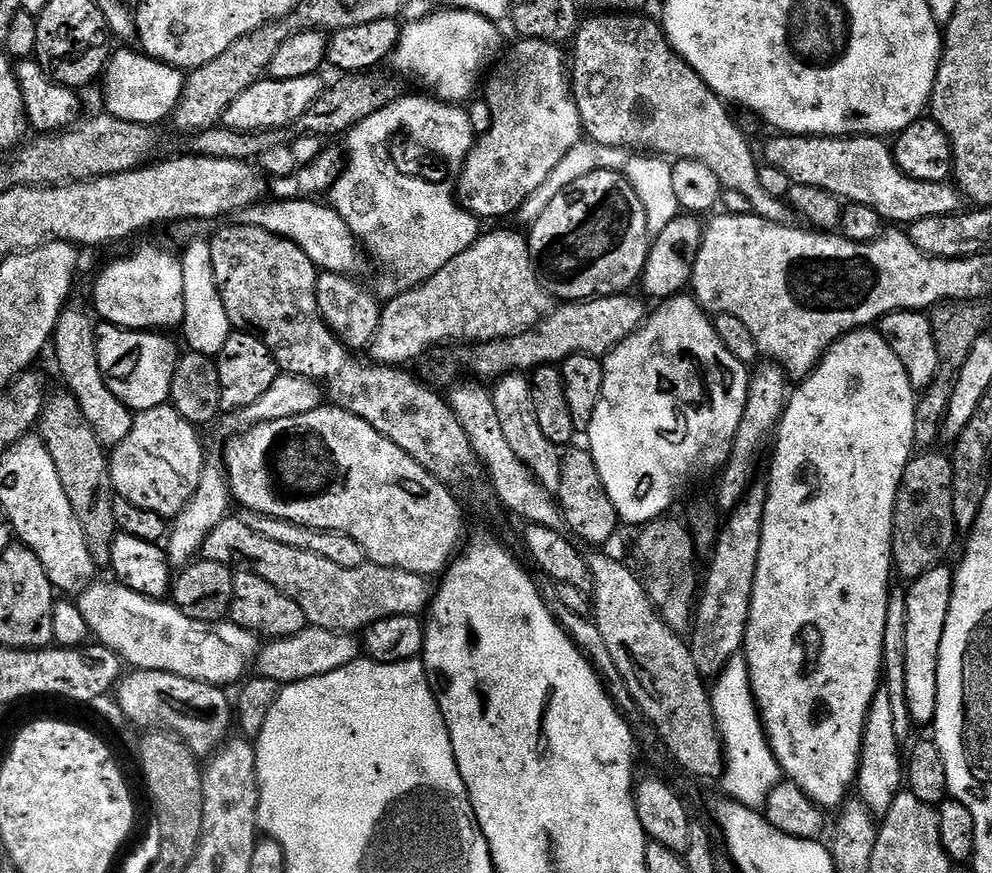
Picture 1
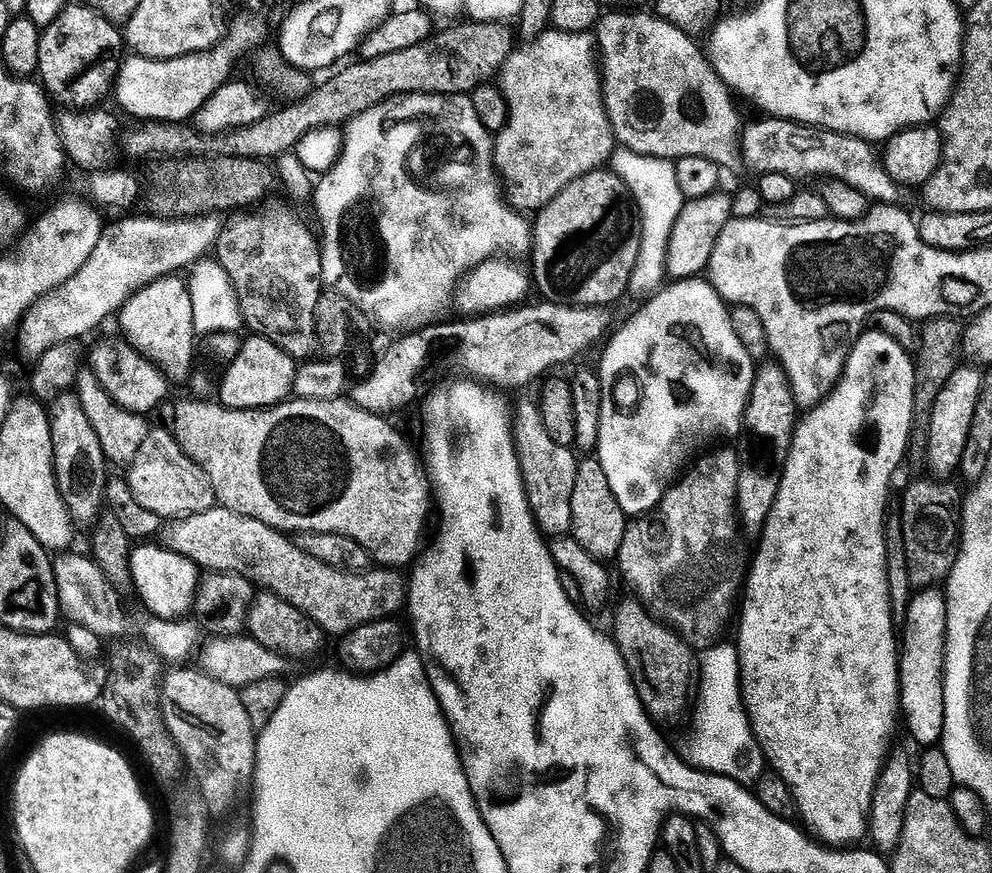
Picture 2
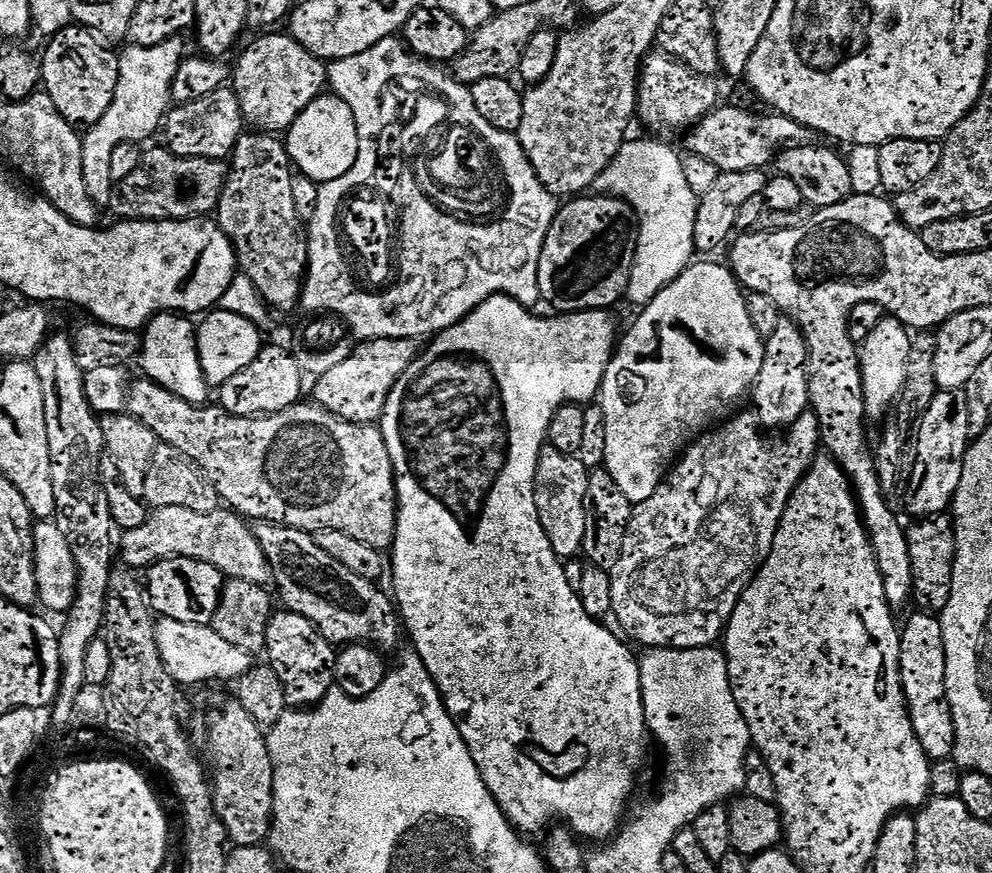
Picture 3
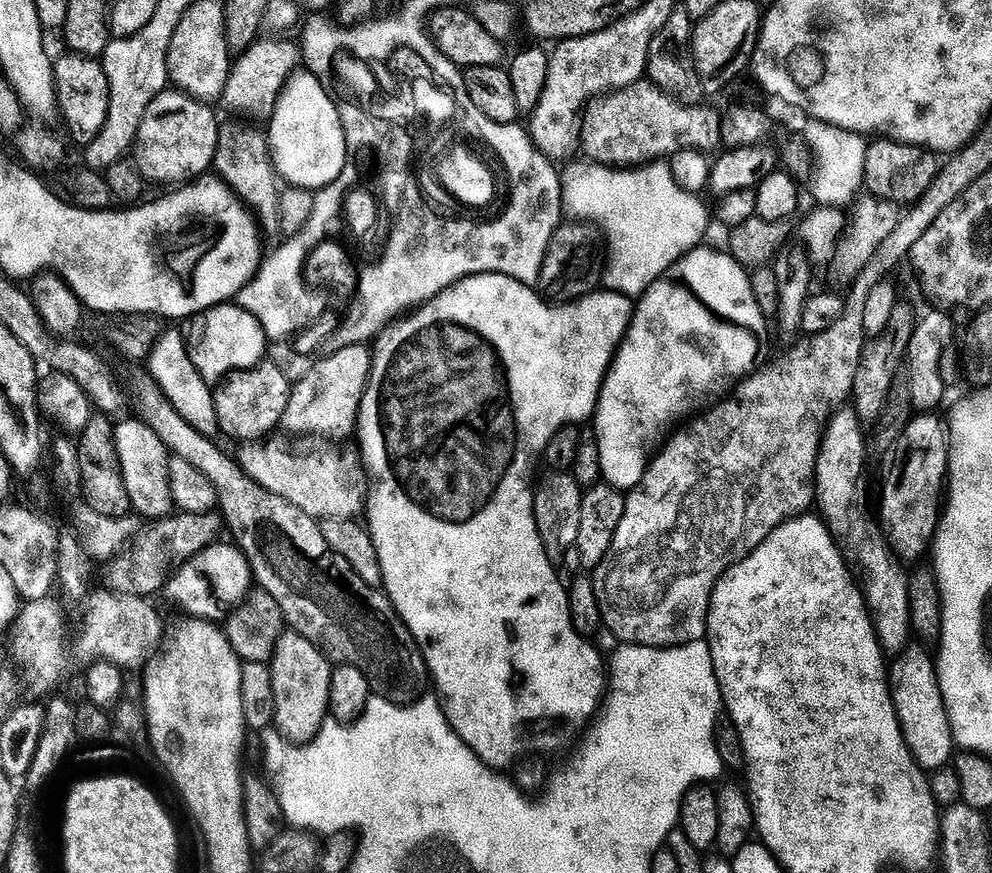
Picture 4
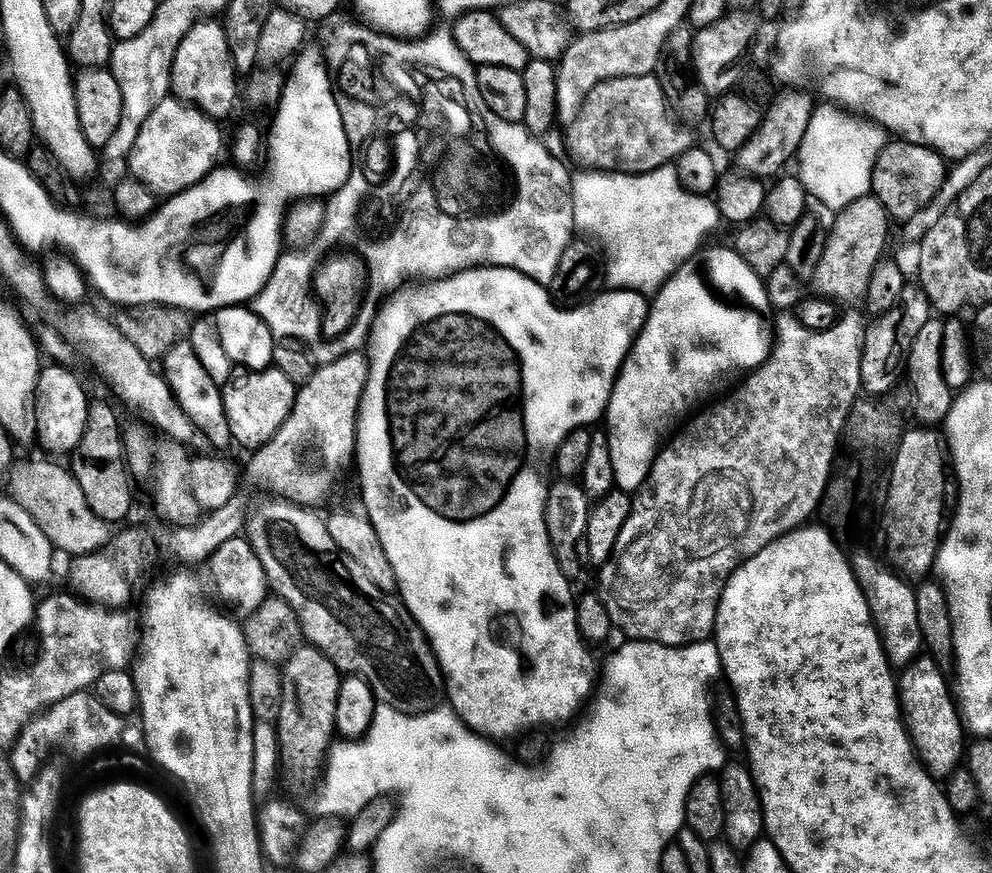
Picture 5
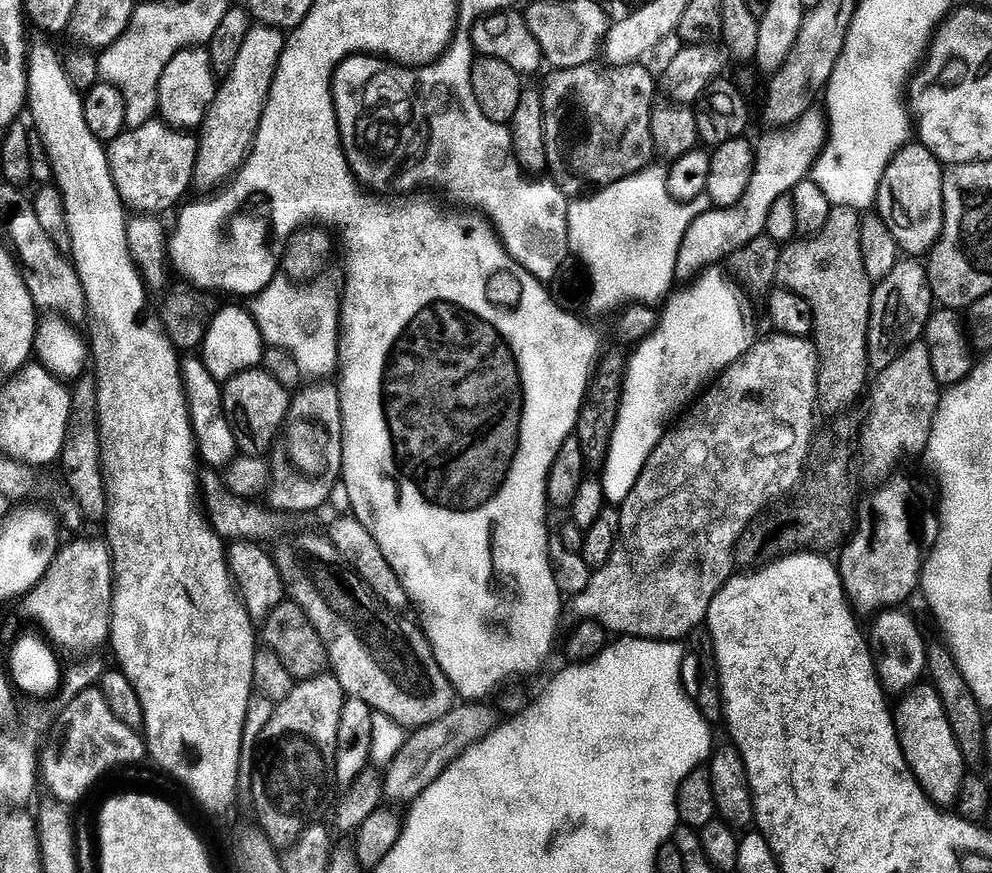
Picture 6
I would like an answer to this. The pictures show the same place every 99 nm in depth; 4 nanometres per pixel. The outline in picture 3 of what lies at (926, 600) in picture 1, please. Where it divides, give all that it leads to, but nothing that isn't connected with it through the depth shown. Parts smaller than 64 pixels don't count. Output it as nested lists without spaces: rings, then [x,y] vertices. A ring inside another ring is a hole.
[[[923,610],[913,611],[913,616],[899,629],[900,633],[900,685],[904,691],[904,700],[908,704],[908,717],[912,723],[914,734],[928,755],[929,761],[947,761],[952,756],[952,748],[956,745],[956,731],[952,721],[952,711],[948,705],[946,682],[946,658],[944,657],[944,639],[942,626],[935,615]]]

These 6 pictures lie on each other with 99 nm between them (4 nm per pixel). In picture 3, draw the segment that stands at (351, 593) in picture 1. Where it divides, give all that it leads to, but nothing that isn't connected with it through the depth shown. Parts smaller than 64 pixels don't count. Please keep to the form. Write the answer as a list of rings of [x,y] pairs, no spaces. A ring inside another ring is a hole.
[[[160,507],[153,509],[142,526],[134,527],[136,538],[152,538],[156,542],[154,550],[148,542],[148,550],[136,554],[136,560],[124,560],[126,556],[118,556],[123,567],[133,570],[144,570],[159,561],[170,560],[174,557],[197,559],[198,562],[209,563],[225,577],[233,580],[245,580],[264,586],[270,580],[270,565],[264,555],[261,541],[247,528],[249,525],[237,513],[231,510],[217,510],[198,514],[185,507]]]

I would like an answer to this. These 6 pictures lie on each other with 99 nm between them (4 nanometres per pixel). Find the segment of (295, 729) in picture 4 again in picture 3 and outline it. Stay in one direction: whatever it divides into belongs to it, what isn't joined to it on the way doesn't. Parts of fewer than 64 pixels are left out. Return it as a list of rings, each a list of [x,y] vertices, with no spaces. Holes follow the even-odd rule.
[[[279,611],[267,617],[266,627],[262,632],[262,644],[266,652],[268,648],[266,664],[276,671],[287,707],[304,710],[319,704],[327,692],[333,691],[337,649],[306,618],[296,612]]]

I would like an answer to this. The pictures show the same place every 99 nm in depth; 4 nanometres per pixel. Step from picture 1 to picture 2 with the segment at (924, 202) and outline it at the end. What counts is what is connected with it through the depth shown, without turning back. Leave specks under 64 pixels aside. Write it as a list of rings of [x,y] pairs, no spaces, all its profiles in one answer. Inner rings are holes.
[[[760,118],[742,132],[742,164],[760,176],[786,174],[802,182],[806,176],[824,176],[829,181],[840,181],[861,192],[869,201],[896,204],[902,189],[886,174],[881,157],[871,143],[856,136],[831,132],[825,128],[811,128],[794,120]]]

